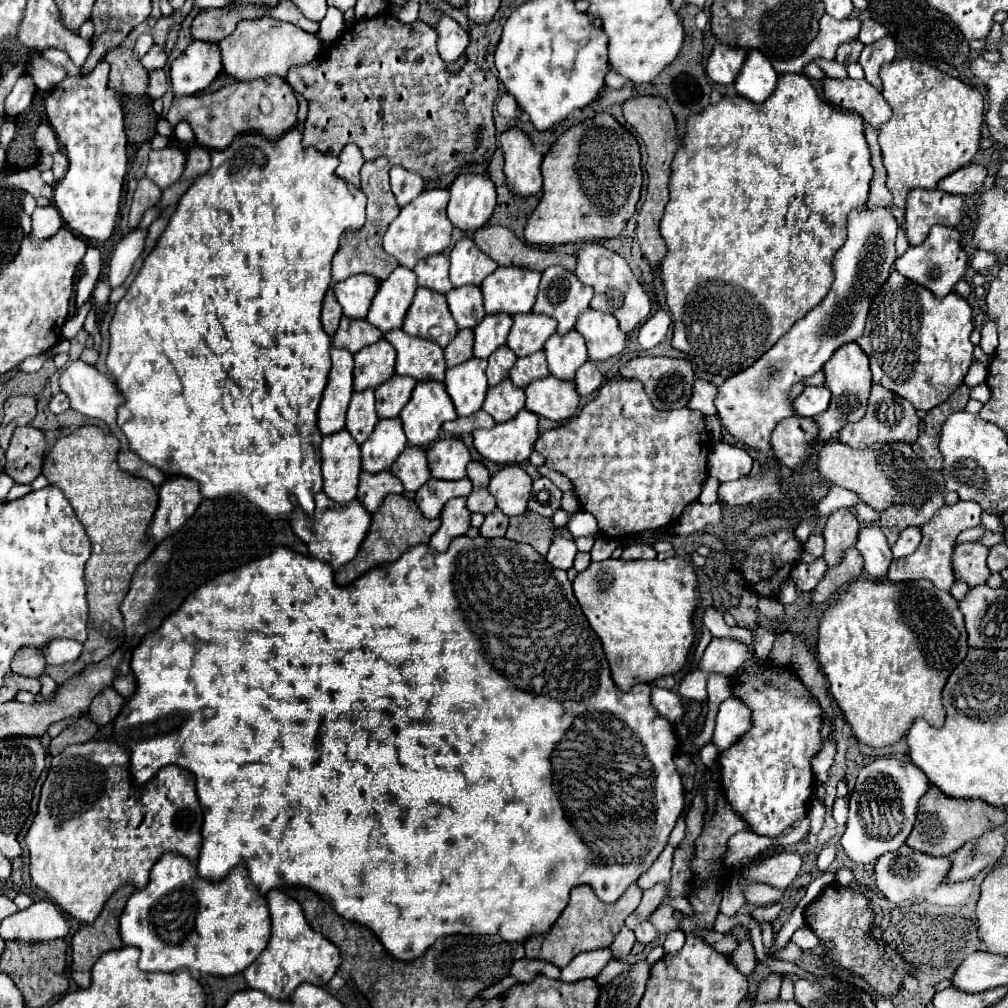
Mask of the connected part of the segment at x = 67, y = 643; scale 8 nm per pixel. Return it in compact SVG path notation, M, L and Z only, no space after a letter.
M53 640L43 648L43 656L47 664L59 666L67 662L75 662L81 654L81 644L73 640Z

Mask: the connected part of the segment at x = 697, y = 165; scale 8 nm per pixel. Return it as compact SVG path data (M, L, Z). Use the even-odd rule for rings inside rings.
M783 74L779 76L777 90L763 104L753 104L745 98L735 98L731 102L723 98L719 104L707 106L701 114L687 120L687 136L683 138L683 148L677 150L671 164L669 190L671 198L665 206L665 214L659 232L667 244L667 254L659 264L661 282L665 288L665 298L669 312L673 316L673 340L671 346L691 356L691 360L711 374L721 374L725 378L739 374L759 360L789 328L801 320L811 308L815 308L827 294L833 282L833 254L845 244L847 234L847 214L859 208L869 198L869 180L873 168L869 164L869 148L863 136L863 120L855 112L841 114L831 104L817 96L817 90L803 74Z

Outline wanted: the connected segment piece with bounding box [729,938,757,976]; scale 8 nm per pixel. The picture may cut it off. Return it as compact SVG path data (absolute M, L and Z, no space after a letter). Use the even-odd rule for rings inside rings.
M747 938L747 940L739 942L735 954L731 954L729 960L739 968L741 974L745 974L745 976L751 974L755 970L755 964L757 964L757 958L755 958L755 950L753 950L751 940Z

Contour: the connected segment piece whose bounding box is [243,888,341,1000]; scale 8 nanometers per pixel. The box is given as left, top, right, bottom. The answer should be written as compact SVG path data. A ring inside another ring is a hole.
M275 888L267 892L267 902L269 902L271 924L273 924L271 940L263 950L263 954L243 972L247 984L279 1000L289 998L289 994L293 994L293 990L303 982L325 986L335 976L341 964L337 946L311 930L297 900L289 898L287 894Z

